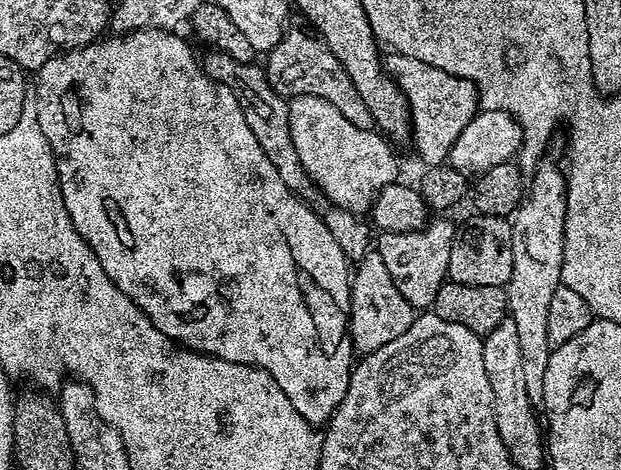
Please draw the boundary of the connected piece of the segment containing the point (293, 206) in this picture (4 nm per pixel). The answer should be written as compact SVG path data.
M145 27L141 31L113 33L110 36L110 39L102 38L85 47L62 51L35 73L39 129L43 129L43 137L47 137L53 146L57 184L61 186L65 208L77 226L77 232L87 241L95 257L99 257L111 282L124 295L131 297L137 308L168 339L202 355L213 355L232 363L246 363L267 371L304 419L314 425L328 424L347 393L349 372L355 366L353 340L349 338L350 260L346 259L343 249L339 249L335 237L331 237L331 229L327 229L324 218L318 212L316 215L310 204L283 185L279 173L275 173L275 165L267 161L267 153L263 153L255 133L251 133L251 125L247 125L237 94L205 74L202 60L193 56L187 40L180 39L177 33L164 27Z

